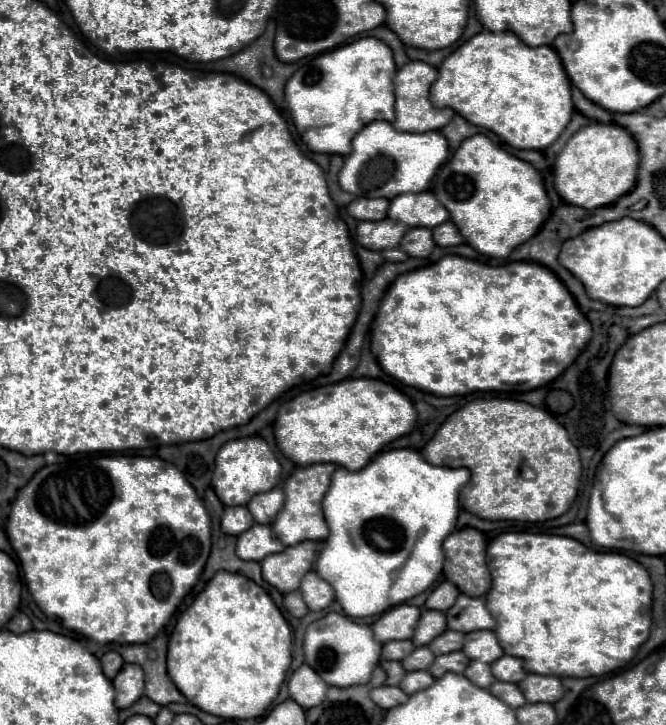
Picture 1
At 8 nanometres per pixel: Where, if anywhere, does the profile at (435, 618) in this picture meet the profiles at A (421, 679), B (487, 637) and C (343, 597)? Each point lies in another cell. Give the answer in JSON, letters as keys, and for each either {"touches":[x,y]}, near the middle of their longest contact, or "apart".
{"A":"apart","B":"apart","C":"apart"}

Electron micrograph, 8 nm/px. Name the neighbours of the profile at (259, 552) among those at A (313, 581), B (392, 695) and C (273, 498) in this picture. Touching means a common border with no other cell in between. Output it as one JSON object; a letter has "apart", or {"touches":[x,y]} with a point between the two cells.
{"A":"apart","B":"apart","C":{"touches":[263,523]}}

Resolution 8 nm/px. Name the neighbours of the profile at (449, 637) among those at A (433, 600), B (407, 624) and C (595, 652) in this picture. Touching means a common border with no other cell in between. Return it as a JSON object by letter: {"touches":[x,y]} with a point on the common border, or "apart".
{"A":"apart","B":"apart","C":"apart"}

